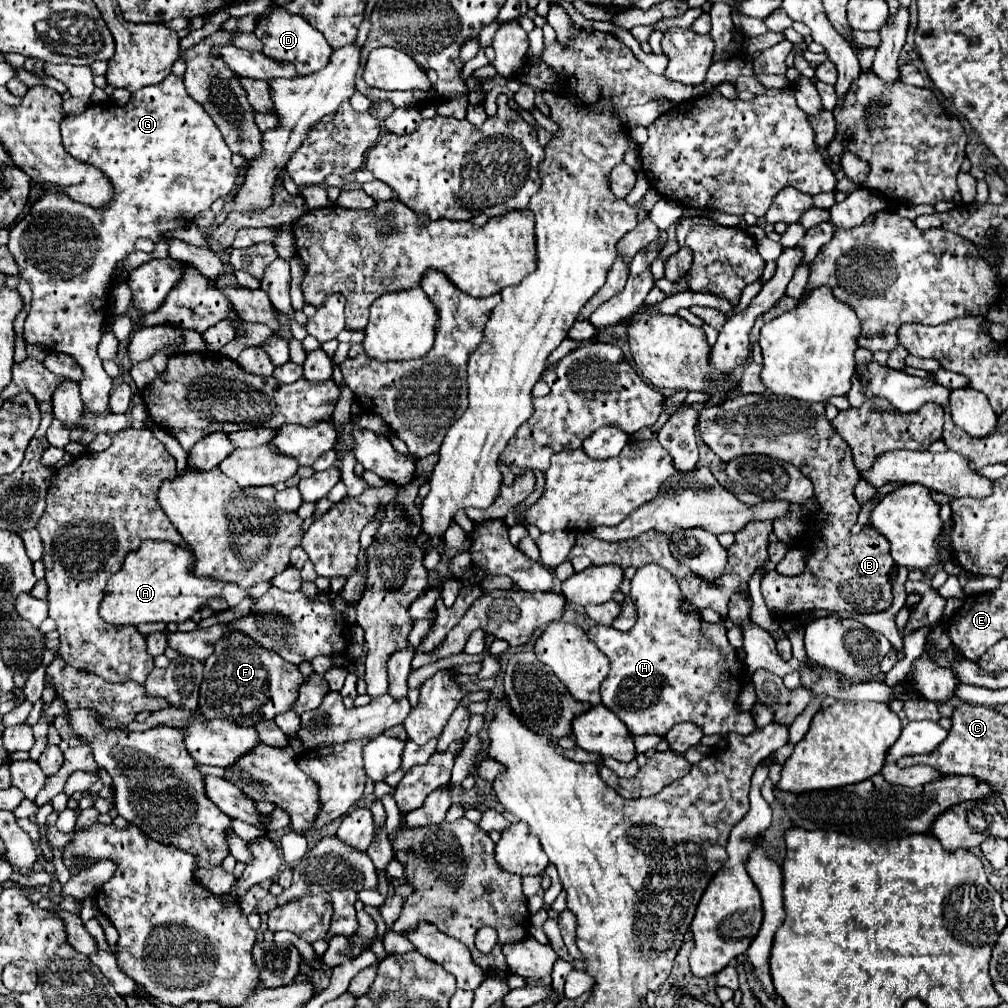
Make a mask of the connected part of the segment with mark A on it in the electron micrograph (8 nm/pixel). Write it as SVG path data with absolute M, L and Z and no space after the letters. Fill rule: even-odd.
M148 540L142 542L142 546L128 554L120 572L108 580L106 586L106 596L100 606L100 616L110 622L110 624L134 624L138 626L140 622L164 622L164 624L178 624L184 620L194 618L194 572L190 570L194 562L194 555L188 548L182 548L172 542L158 542L158 540Z

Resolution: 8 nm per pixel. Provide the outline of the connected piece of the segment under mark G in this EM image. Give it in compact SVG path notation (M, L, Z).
M170 74L160 84L134 92L126 106L90 104L80 116L68 116L60 124L62 142L70 156L80 162L100 168L114 186L114 198L104 208L92 208L88 204L72 202L64 192L48 192L30 206L24 220L10 228L8 250L14 256L20 276L32 286L32 304L24 324L26 344L42 344L52 352L72 356L82 368L80 396L84 408L96 416L110 412L108 396L112 378L104 372L102 360L98 358L98 344L104 334L106 318L110 316L110 284L116 274L116 266L136 250L138 238L148 238L158 244L166 232L186 228L196 214L208 210L220 196L232 192L238 170L232 166L232 152L222 140L220 130L208 116L208 112L192 100L184 88L184 80Z

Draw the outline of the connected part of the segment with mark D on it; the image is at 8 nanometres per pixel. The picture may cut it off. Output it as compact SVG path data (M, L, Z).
M276 2L270 4L270 10L264 16L258 16L254 34L258 36L258 40L262 40L266 56L272 56L276 61L292 62L296 66L296 72L300 72L300 76L324 68L332 54L332 48L324 40L322 32L316 32L316 28L308 24L308 20L304 20L302 16L290 14L288 10L280 8Z

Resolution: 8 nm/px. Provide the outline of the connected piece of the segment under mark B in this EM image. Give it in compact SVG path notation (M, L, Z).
M742 394L736 398L728 398L718 406L702 408L698 418L698 428L704 444L722 460L728 462L742 454L766 454L780 458L784 462L794 464L808 480L814 484L814 498L820 506L814 516L806 520L806 572L800 576L782 576L772 570L768 572L761 582L761 592L764 602L770 610L770 614L778 620L790 618L794 614L810 612L810 610L848 610L858 614L872 614L872 612L884 612L892 606L892 582L890 574L894 568L894 560L890 556L890 544L872 528L866 524L860 534L852 534L850 528L858 522L860 504L854 498L854 486L860 480L858 470L852 464L852 454L848 444L844 444L844 438L830 426L830 422L824 418L824 404L816 402L802 402L802 400L790 400L784 396L774 394Z

